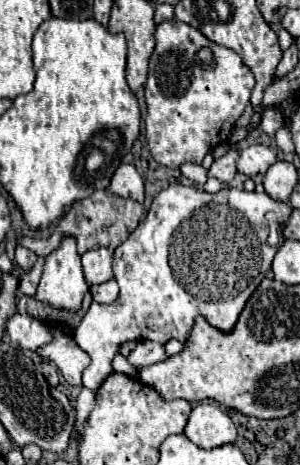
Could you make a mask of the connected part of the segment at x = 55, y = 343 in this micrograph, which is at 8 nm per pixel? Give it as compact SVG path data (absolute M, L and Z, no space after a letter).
M60 321L48 325L52 341L36 349L36 355L56 363L56 367L70 385L82 385L82 371L88 367L90 357L76 345L70 327Z

